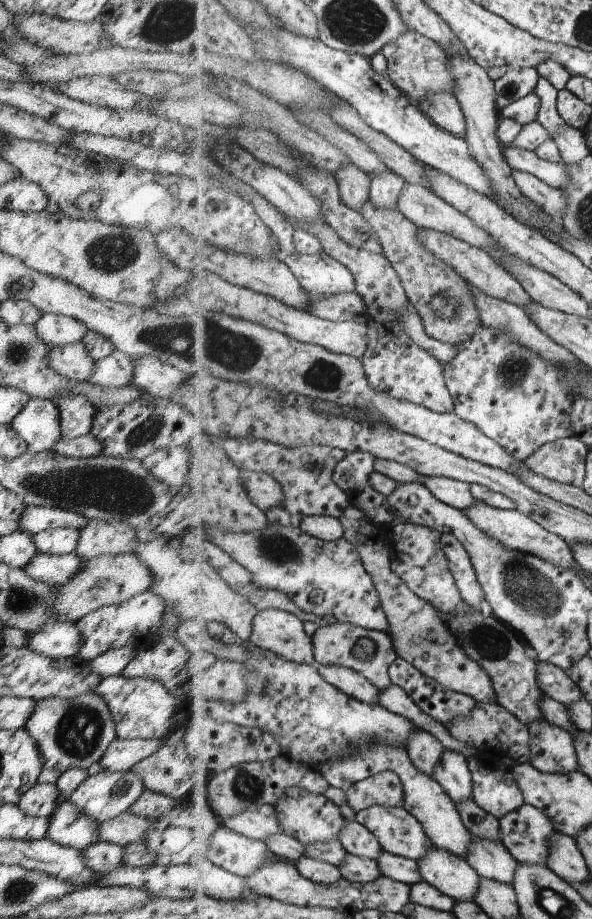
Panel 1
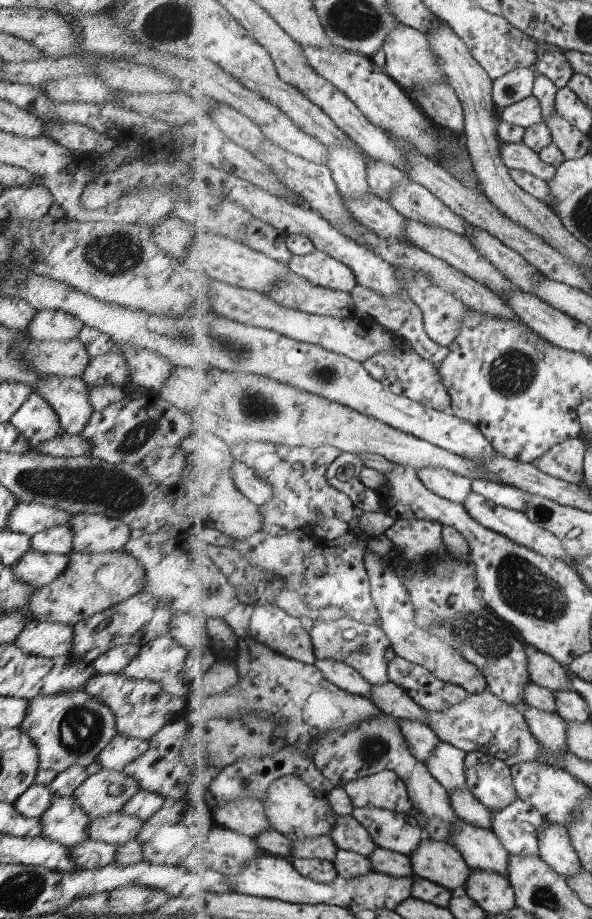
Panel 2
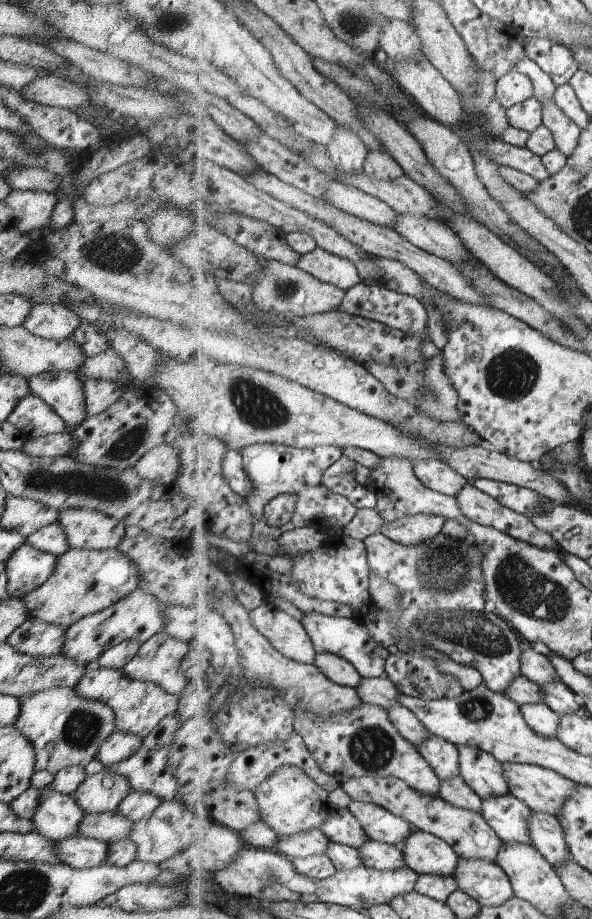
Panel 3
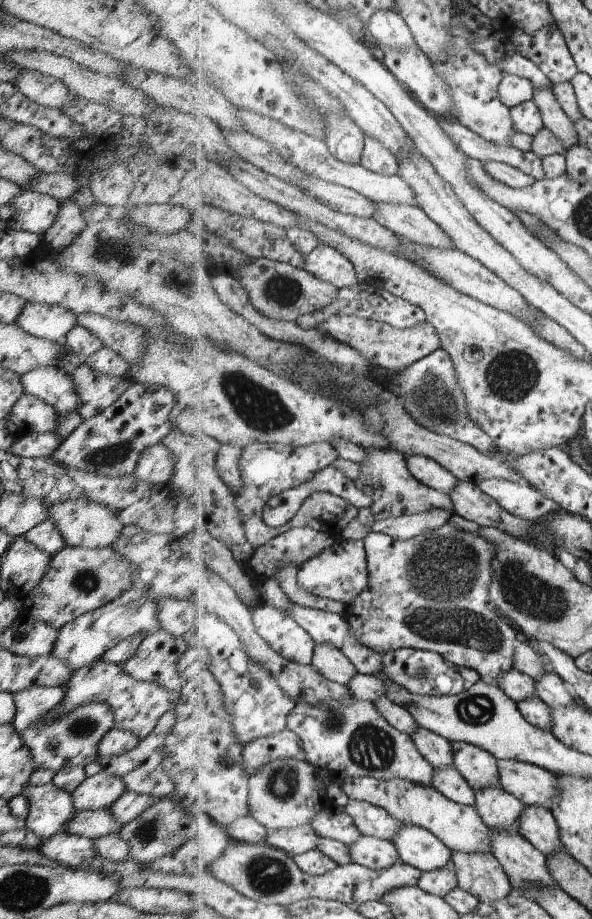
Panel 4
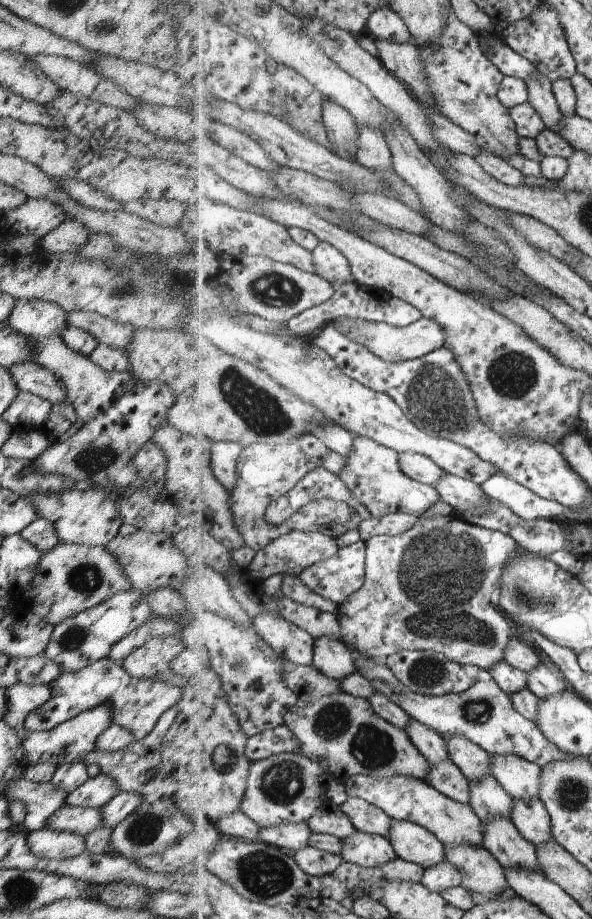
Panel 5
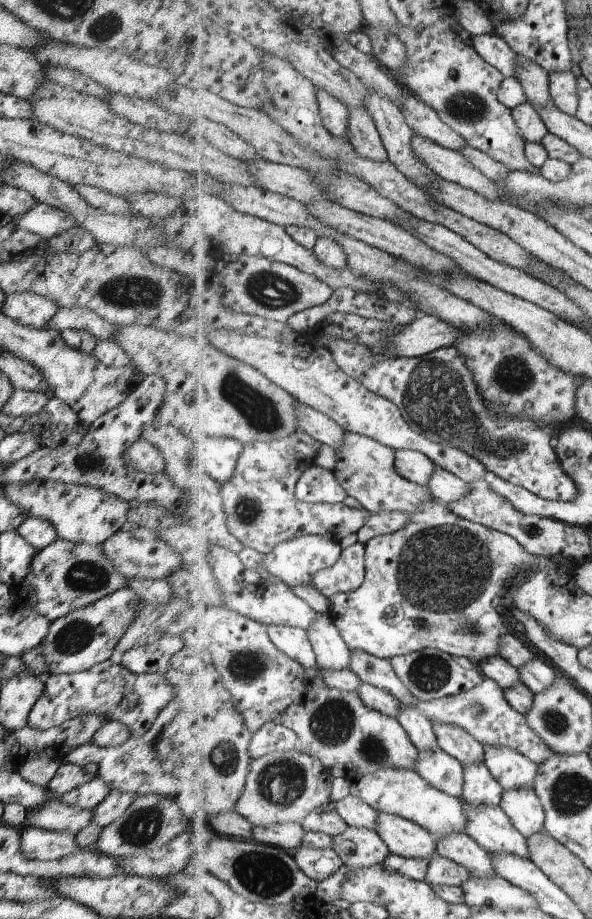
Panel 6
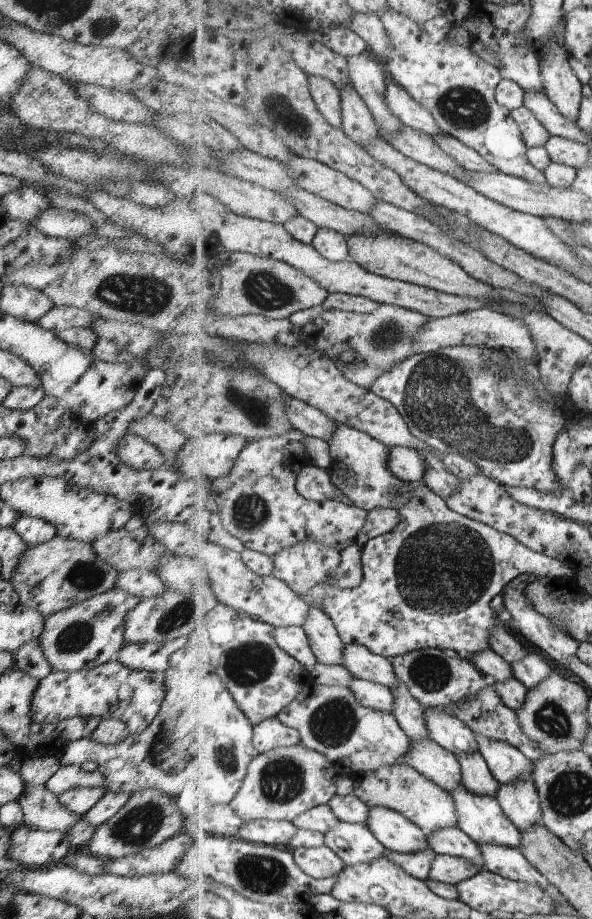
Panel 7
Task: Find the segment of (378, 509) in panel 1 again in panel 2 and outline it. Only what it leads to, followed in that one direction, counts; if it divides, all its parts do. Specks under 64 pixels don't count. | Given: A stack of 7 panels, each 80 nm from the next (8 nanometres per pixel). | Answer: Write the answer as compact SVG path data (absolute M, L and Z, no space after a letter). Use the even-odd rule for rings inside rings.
M343 453L327 471L327 480L351 497L359 512L378 513L382 510L379 493L371 490L361 478L361 471L367 467L362 458L354 453Z

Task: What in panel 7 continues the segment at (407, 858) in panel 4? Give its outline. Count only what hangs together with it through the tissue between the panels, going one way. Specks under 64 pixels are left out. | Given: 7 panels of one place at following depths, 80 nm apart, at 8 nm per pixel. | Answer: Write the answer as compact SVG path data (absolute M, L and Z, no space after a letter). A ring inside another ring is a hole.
M381 806L370 808L366 826L387 850L409 854L430 847L429 833L396 810Z

